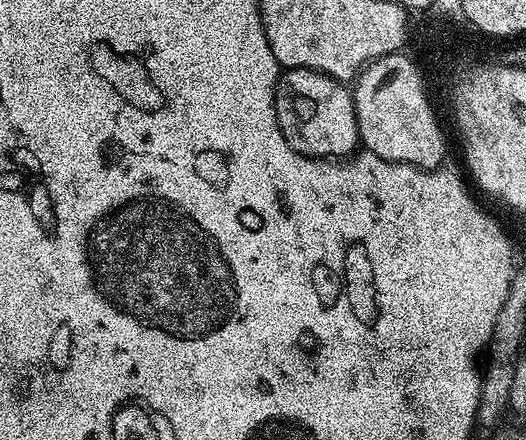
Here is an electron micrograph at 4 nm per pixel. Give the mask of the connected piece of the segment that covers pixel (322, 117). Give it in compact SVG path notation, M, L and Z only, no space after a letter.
M290 68L280 73L274 98L278 126L294 150L317 158L348 158L360 144L358 118L347 83L318 70Z

